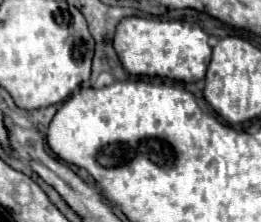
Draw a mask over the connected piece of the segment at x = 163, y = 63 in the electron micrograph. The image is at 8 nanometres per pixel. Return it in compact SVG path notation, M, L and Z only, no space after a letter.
M125 17L119 21L113 47L123 65L131 75L169 77L181 83L193 83L205 77L211 61L211 47L207 33L197 23L187 21L165 21L153 17Z

